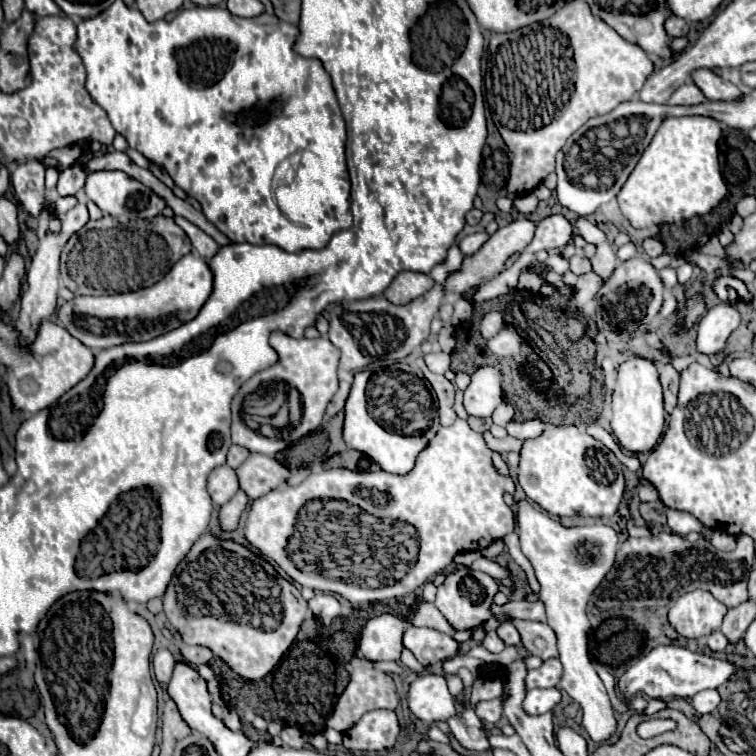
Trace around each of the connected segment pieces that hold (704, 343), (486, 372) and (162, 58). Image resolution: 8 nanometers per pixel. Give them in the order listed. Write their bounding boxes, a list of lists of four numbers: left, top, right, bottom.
[[697,303,739,357],[463,367,503,417],[75,3,351,253]]

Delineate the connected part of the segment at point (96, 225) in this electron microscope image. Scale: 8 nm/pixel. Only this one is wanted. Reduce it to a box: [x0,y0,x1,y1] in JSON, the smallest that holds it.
[61,215,191,295]

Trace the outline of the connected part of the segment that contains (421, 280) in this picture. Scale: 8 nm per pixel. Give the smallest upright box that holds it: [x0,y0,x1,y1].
[385,271,435,305]

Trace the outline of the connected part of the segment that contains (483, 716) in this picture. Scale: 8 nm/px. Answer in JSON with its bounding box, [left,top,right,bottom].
[475,697,503,723]

